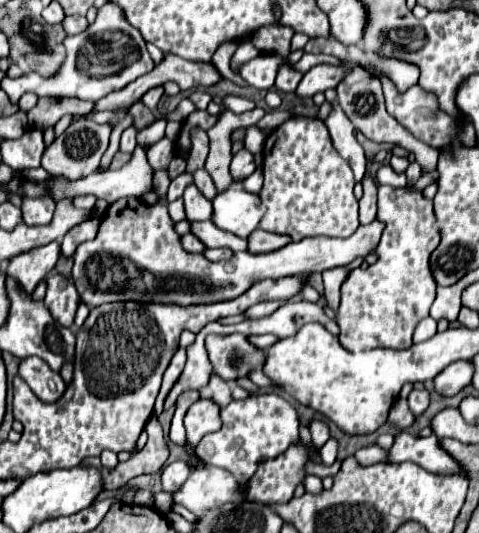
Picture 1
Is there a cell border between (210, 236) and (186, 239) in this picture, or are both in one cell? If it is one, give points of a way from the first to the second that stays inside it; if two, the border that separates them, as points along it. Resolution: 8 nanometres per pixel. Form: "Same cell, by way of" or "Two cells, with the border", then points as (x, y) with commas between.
Two cells, with the border (190, 233), (194, 234), (194, 237), (197, 237), (198, 241), (201, 241), (202, 245), (205, 245), (206, 247)

